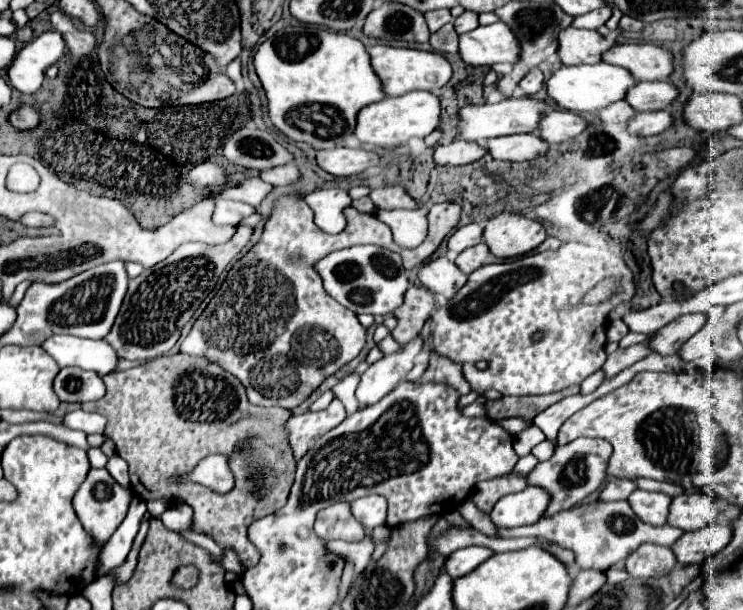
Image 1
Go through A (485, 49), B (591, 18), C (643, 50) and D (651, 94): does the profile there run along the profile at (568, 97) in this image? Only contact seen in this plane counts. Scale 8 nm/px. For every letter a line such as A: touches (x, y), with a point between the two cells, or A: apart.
A: apart
B: apart
C: touches (620, 66)
D: touches (629, 90)

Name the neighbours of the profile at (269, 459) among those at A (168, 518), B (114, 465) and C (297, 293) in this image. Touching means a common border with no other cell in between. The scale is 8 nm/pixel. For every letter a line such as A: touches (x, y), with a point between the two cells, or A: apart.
A: touches (192, 512)
B: touches (127, 467)
C: touches (237, 379)

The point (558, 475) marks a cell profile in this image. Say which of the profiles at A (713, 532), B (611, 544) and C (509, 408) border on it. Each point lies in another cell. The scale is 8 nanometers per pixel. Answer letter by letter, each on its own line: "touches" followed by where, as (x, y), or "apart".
A: apart
B: touches (563, 510)
C: apart

